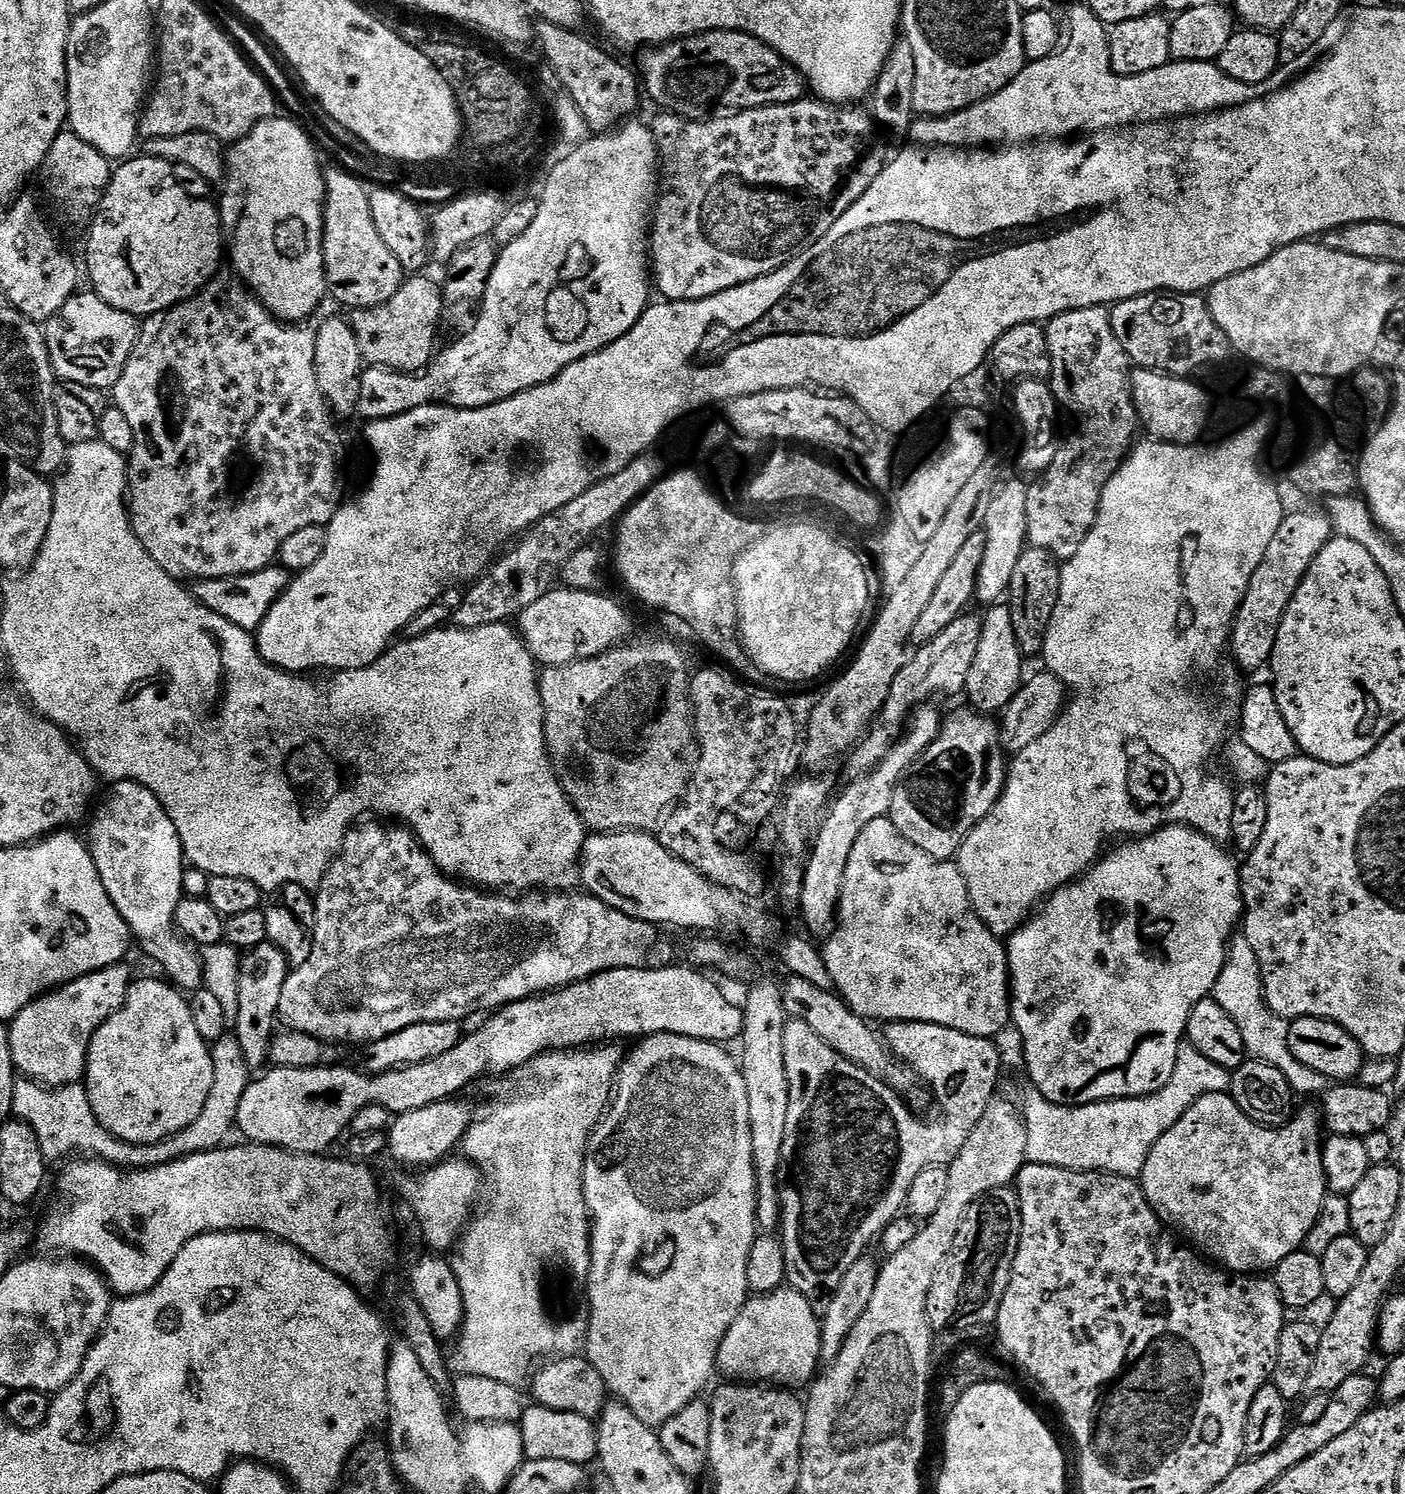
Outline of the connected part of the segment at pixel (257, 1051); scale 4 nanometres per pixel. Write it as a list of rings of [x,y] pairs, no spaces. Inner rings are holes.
[[[267,942],[240,957],[238,1018],[234,1021],[234,1035],[250,1070],[263,1069],[269,1063],[272,1042],[278,1032],[278,998],[282,998],[282,986],[286,986],[289,971],[287,958],[276,946]]]

